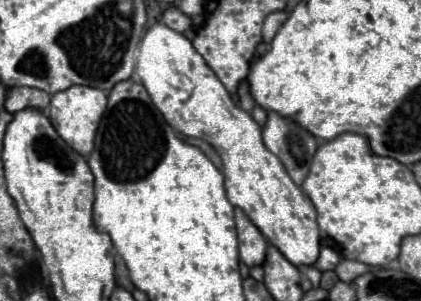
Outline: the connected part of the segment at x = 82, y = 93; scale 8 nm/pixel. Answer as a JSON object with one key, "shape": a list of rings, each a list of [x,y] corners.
{"shape":[[[74,85],[66,91],[52,95],[52,101],[48,107],[48,119],[56,127],[58,135],[80,155],[90,155],[94,149],[94,135],[106,111],[106,99],[108,97],[104,91],[96,87],[84,87],[84,85]]]}

